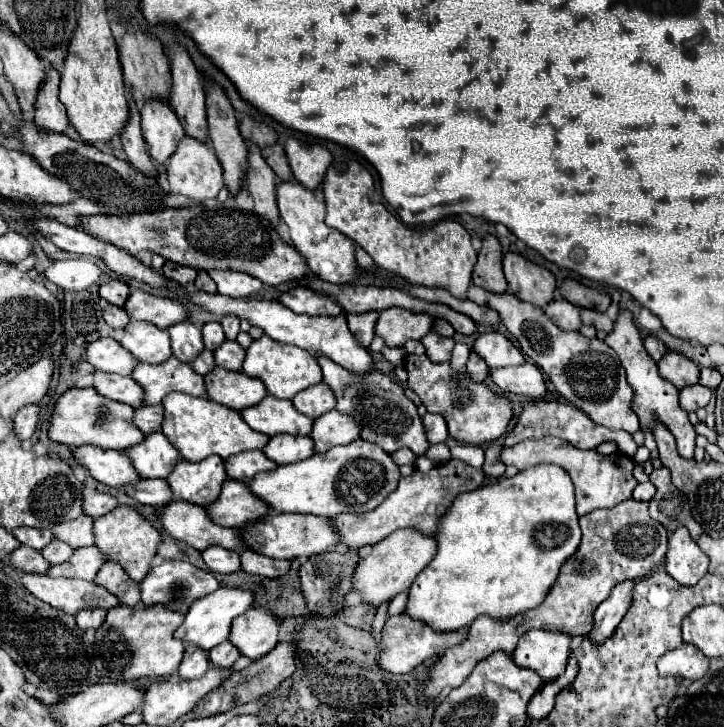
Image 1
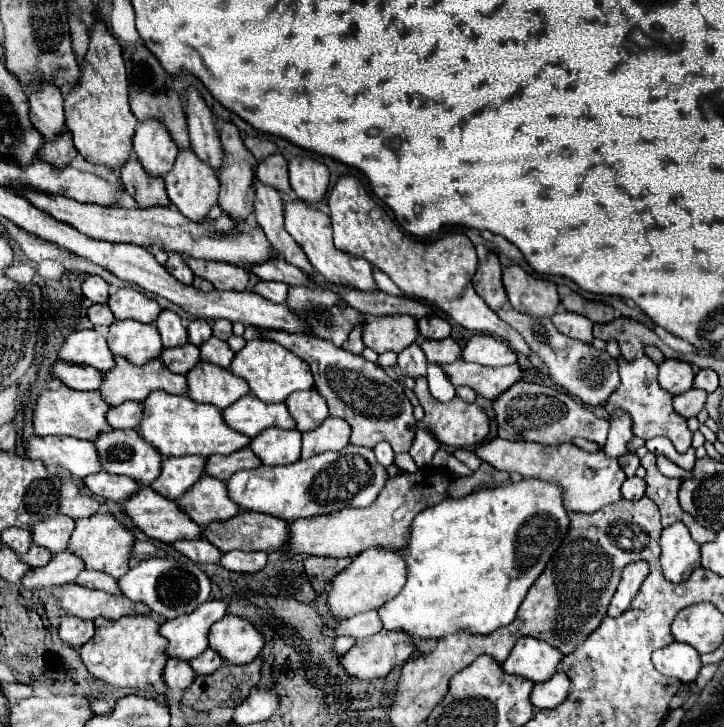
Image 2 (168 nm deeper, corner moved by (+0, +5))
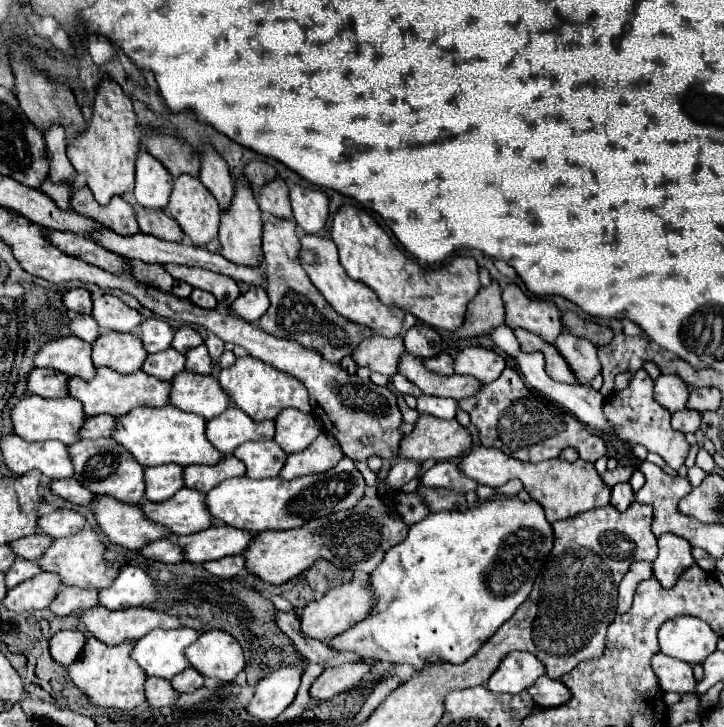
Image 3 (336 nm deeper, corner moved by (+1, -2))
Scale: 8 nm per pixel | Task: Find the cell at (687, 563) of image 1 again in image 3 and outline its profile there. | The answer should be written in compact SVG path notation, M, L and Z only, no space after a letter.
M664 534L658 538L658 556L652 562L652 570L664 588L672 588L680 572L694 564L690 550L692 546L686 540L678 540L678 536Z

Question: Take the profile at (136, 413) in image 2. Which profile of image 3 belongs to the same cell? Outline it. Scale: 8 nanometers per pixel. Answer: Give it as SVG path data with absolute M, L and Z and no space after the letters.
M92 416L86 418L82 430L80 430L80 440L96 440L96 438L110 438L112 436L112 424L116 424L114 416Z

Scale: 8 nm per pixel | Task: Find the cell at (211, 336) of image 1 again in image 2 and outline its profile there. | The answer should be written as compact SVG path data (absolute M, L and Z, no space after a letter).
M205 319L191 321L187 331L189 331L189 343L193 343L193 345L201 345L213 335L213 329L211 329L209 321L205 321Z

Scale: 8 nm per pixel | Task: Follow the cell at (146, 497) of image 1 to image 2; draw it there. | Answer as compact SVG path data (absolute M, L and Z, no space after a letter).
M95 473L93 477L85 479L85 485L99 497L105 499L113 499L113 501L127 501L131 495L135 495L139 489L143 489L145 485L133 481L131 477L125 475L111 475L111 473Z

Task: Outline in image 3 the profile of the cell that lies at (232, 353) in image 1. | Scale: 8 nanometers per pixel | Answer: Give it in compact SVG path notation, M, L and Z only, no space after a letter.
M204 344L186 352L186 370L196 372L196 374L212 374L214 372L208 350Z

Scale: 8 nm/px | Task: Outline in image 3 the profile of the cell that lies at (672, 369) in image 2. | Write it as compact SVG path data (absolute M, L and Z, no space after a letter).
M660 374L658 380L656 380L656 386L654 386L654 400L668 408L668 412L680 412L686 408L686 402L688 402L688 386L678 378L678 376L672 376L672 374Z

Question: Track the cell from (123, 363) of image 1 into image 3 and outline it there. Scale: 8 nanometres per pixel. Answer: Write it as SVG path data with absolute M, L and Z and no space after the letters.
M74 336L58 338L46 342L34 356L34 366L52 368L66 376L78 376L82 380L92 380L96 368L90 360L92 346L84 344L84 340L76 340Z

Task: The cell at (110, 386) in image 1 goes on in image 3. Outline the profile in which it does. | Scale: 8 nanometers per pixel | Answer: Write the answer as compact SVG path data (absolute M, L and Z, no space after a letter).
M32 368L26 378L28 394L42 398L64 398L68 394L64 392L64 384L68 384L68 378L52 368Z

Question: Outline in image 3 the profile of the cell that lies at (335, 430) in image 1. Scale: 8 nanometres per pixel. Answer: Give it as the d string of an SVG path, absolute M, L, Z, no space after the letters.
M322 432L304 452L298 452L286 458L284 468L280 470L280 478L294 480L308 474L324 474L330 468L334 468L334 464L340 462L342 456L344 454L336 444L336 438Z

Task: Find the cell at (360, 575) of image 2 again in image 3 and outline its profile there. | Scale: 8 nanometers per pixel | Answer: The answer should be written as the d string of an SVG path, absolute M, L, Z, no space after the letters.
M352 580L340 588L332 588L326 592L320 600L312 600L304 606L302 616L300 616L300 632L306 638L316 638L316 640L326 640L332 636L338 636L340 632L346 632L354 624L358 624L366 614L368 608L372 608L372 594L368 592L366 580Z

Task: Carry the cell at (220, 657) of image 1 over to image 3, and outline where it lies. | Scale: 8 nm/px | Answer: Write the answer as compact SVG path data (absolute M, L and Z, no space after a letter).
M186 668L184 672L180 672L178 676L174 676L170 680L172 688L178 692L178 694L184 694L184 692L194 692L196 688L202 688L204 684L204 678L200 676L200 672L196 672L194 668Z

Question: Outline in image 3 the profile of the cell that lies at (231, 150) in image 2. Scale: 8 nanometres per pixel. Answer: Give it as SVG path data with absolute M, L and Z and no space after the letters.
M236 186L232 208L228 208L228 212L222 212L220 254L238 266L262 266L262 220L260 208L254 200L254 192L250 186Z

